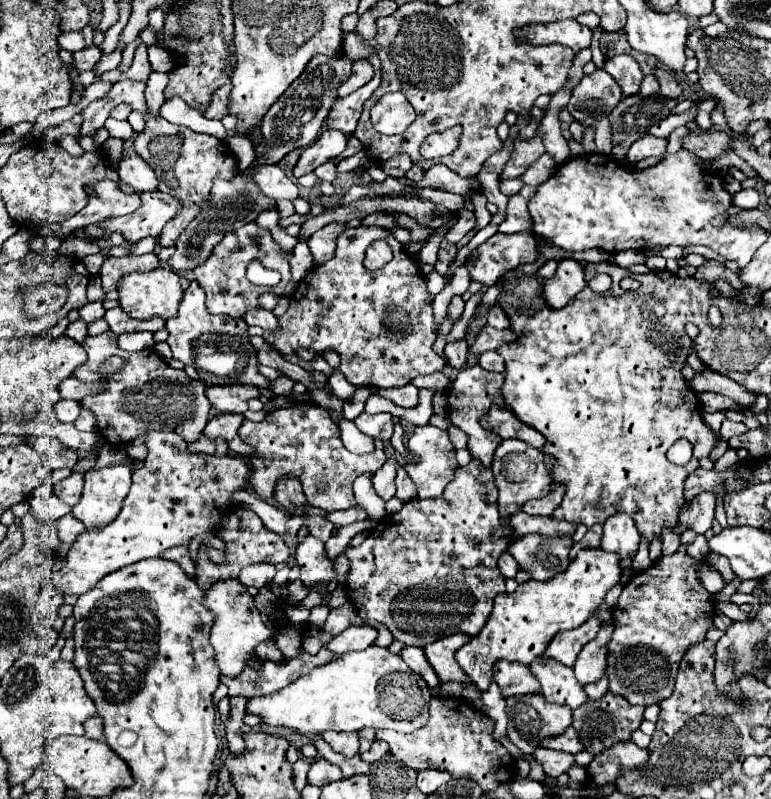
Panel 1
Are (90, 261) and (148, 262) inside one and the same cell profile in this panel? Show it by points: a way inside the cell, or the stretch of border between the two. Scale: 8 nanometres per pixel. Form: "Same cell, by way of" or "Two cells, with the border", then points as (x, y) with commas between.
Two cells, with the border (99, 274), (102, 263), (106, 260), (106, 256)

